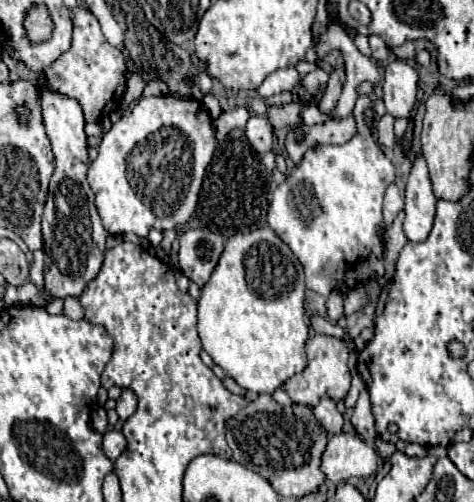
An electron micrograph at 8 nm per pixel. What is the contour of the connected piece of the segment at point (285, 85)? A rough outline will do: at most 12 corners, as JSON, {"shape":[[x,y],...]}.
{"shape":[[295,67],[277,69],[257,87],[257,97],[293,91],[299,83]]}

